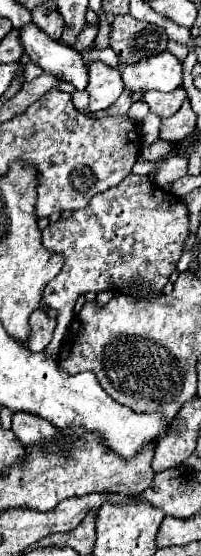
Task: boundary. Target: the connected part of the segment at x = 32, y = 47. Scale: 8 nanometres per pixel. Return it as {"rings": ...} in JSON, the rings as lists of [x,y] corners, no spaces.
{"rings":[[[33,22],[31,26],[19,28],[21,44],[31,60],[35,60],[45,72],[59,76],[65,82],[71,82],[77,90],[85,90],[87,86],[87,68],[77,50],[61,42],[51,42],[43,30],[39,30]]]}

